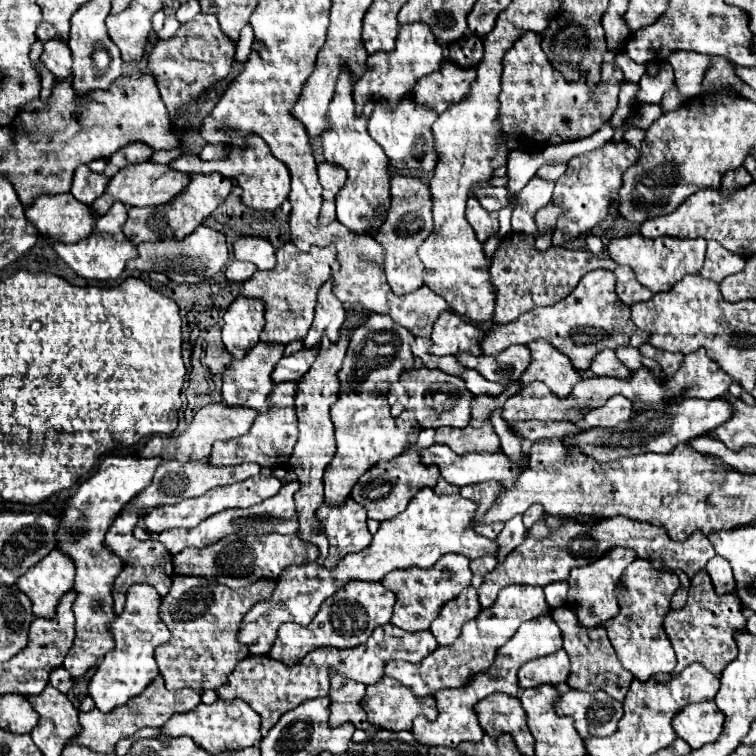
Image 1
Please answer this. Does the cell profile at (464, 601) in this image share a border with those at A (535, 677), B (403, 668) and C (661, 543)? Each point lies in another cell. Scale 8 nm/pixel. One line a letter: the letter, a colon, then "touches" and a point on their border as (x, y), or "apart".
A: apart
B: touches (461, 631)
C: touches (477, 599)

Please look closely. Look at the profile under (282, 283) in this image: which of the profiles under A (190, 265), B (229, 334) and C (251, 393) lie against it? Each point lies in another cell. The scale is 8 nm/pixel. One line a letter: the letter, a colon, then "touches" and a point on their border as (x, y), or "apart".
A: apart
B: touches (263, 312)
C: touches (271, 342)

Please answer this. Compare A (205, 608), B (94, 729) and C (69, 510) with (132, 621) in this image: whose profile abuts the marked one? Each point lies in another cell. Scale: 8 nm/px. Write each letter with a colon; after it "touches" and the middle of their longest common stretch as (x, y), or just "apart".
A: touches (166, 641)
B: touches (126, 701)
C: touches (112, 638)

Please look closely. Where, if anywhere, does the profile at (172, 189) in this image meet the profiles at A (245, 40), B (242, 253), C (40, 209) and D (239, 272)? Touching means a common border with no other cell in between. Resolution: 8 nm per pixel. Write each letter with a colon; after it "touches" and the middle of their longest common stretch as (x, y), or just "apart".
A: apart
B: apart
C: touches (92, 211)
D: apart

